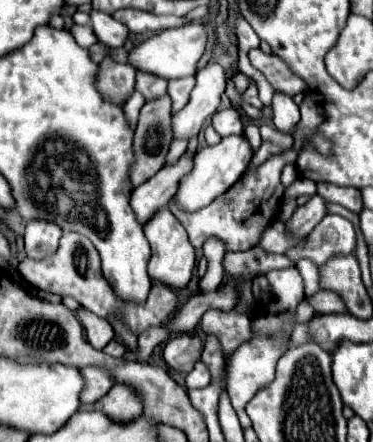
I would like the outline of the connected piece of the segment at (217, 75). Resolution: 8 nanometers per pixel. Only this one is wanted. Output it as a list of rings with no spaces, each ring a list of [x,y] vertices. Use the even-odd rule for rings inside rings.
[[[207,62],[197,74],[197,84],[191,92],[189,104],[173,114],[173,136],[175,138],[193,138],[201,130],[207,116],[217,112],[221,94],[225,92],[225,68],[217,62]]]

